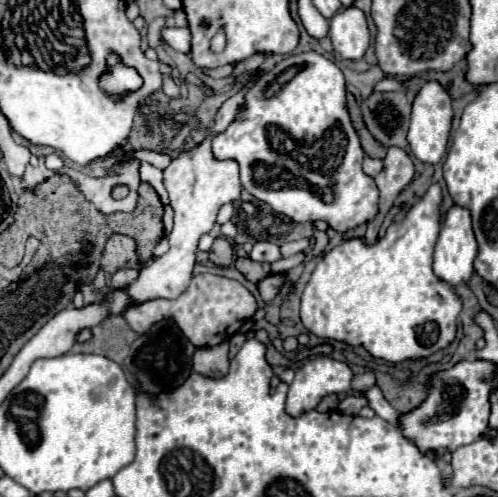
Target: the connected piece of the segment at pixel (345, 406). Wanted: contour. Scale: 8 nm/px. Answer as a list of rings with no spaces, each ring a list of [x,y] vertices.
[[[347,395],[341,403],[339,403],[339,411],[345,415],[357,415],[361,407],[367,405],[367,397],[365,395]]]

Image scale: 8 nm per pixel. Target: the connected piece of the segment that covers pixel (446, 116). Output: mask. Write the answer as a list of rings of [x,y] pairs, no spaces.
[[[425,81],[419,93],[415,95],[413,101],[413,111],[411,111],[411,127],[407,133],[407,141],[411,145],[411,151],[415,157],[423,163],[439,163],[447,151],[447,141],[449,141],[449,131],[451,131],[451,119],[453,119],[453,109],[451,109],[451,97],[445,91],[445,87],[439,81]]]

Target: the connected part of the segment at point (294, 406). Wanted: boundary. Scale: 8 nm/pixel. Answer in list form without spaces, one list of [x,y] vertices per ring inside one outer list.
[[[317,357],[305,363],[289,385],[285,411],[291,417],[299,417],[317,407],[317,403],[331,393],[347,393],[351,385],[351,369],[335,359]]]

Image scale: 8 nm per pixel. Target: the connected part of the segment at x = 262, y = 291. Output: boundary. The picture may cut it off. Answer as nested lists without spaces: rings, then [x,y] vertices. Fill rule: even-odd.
[[[281,273],[281,275],[267,275],[263,281],[257,283],[257,289],[259,289],[259,295],[265,303],[273,303],[273,299],[277,297],[277,293],[281,291],[281,287],[287,283],[287,275]]]

